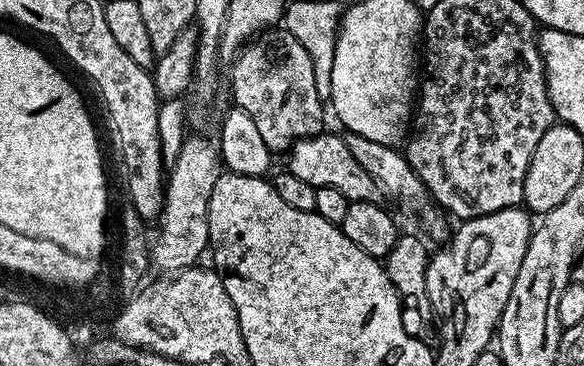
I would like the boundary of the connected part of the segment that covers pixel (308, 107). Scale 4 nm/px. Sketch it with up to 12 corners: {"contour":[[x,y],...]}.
{"contour":[[284,28],[232,59],[236,109],[271,152],[322,133],[307,48]]}

